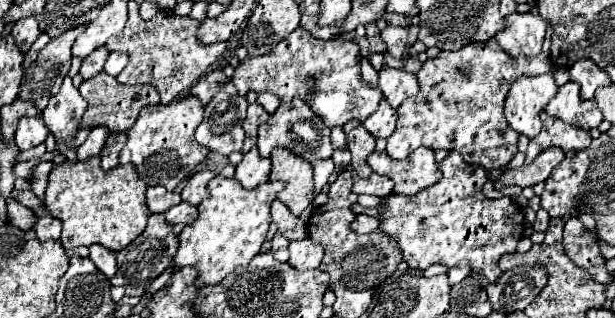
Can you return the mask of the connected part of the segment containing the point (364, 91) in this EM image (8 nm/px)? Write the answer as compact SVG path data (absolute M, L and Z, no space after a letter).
M297 27L271 53L243 59L231 81L239 95L245 95L247 91L271 91L281 99L281 103L289 103L293 97L299 97L307 101L307 105L323 119L323 123L337 127L345 125L349 119L365 121L377 109L377 105L371 105L377 97L375 91L361 81L359 61L361 55L357 43L345 41L341 37L323 41Z

